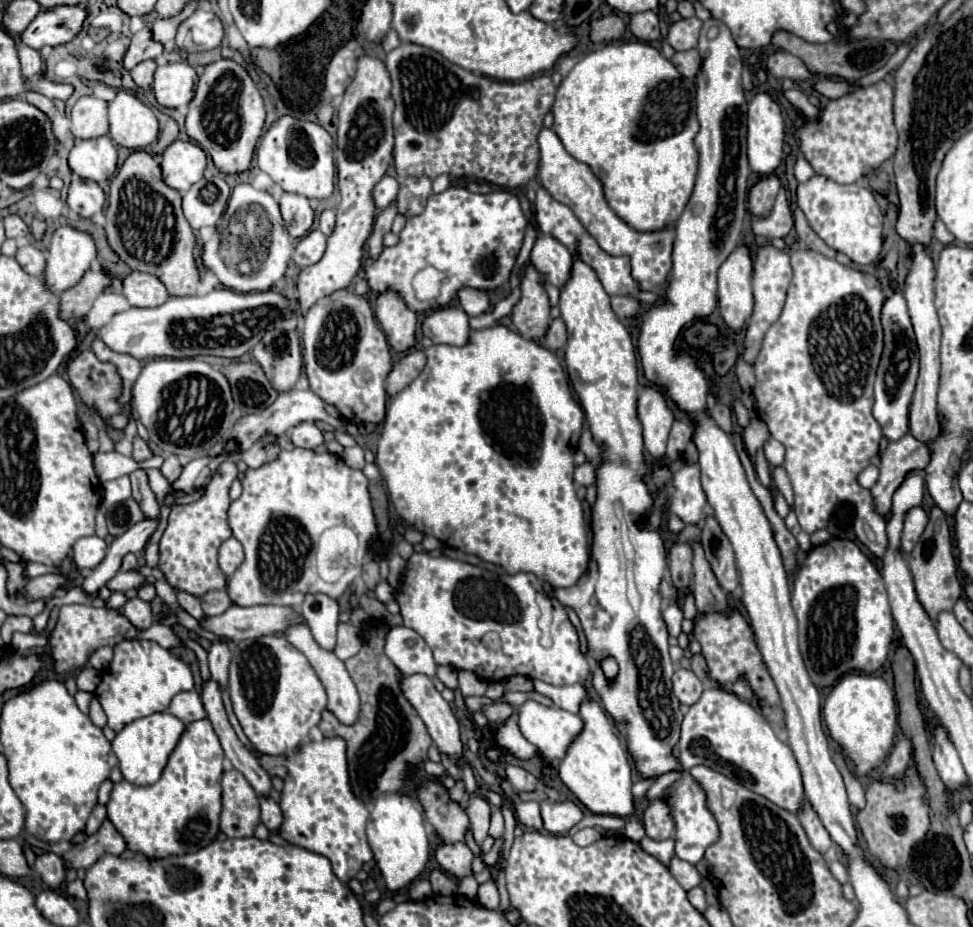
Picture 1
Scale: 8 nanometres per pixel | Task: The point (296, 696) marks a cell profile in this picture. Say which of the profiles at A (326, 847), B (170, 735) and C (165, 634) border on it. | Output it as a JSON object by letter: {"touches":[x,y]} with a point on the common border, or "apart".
{"A":{"touches":[298,748]},"B":"apart","C":"apart"}

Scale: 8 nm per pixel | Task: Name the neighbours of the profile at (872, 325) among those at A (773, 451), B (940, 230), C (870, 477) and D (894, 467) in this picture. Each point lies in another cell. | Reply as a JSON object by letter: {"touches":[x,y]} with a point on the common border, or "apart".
{"A":{"touches":[783,447]},"B":"apart","C":{"touches":[858,481]},"D":{"touches":[875,506]}}

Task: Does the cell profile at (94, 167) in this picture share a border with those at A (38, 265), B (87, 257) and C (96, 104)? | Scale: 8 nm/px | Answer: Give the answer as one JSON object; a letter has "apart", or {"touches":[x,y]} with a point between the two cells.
{"A":"apart","B":"apart","C":{"touches":[89,138]}}

